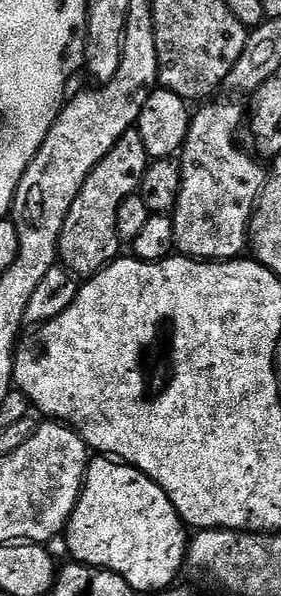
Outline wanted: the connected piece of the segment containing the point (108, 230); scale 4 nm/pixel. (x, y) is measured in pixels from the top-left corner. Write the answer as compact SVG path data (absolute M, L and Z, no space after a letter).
M132 128L123 133L121 140L117 140L114 148L99 161L97 168L93 168L65 216L59 237L59 258L72 274L86 280L100 274L108 264L120 257L117 208L121 208L121 200L138 191L148 165L145 140L141 140L138 129Z

